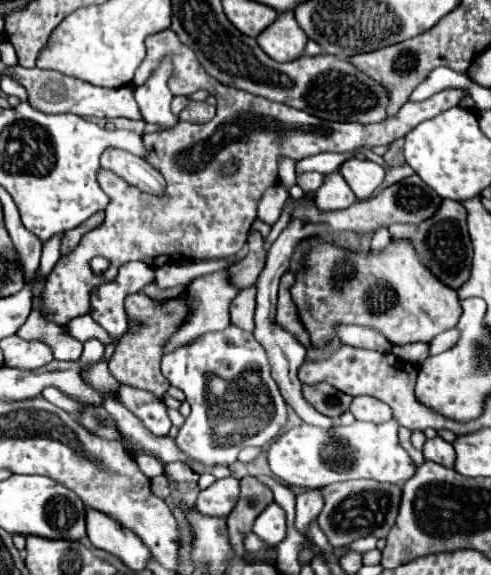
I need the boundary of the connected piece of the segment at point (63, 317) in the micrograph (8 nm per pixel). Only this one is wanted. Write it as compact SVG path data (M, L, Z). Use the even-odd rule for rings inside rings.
M172 29L146 37L146 59L134 75L134 87L146 83L154 73L154 67L158 67L166 55L170 55L174 63L174 75L170 75L168 83L172 95L208 89L218 99L214 129L172 129L142 137L150 153L146 161L166 179L166 191L162 197L146 195L106 169L98 171L98 183L110 197L106 219L98 229L86 233L72 253L62 255L46 277L46 287L42 289L42 311L46 311L54 323L64 325L78 315L86 315L90 291L98 283L114 279L118 267L126 261L142 261L150 267L160 267L176 263L178 259L200 261L236 255L246 243L250 225L258 219L256 209L262 193L274 187L274 181L278 179L280 159L288 157L300 161L316 153L354 153L358 147L388 145L404 137L418 123L456 107L466 95L460 89L446 89L418 103L408 101L394 119L384 119L372 125L322 121L306 111L218 83L218 79L206 75L206 69L198 63L196 55L178 39L178 35L174 35ZM228 163L238 163L234 173L224 173ZM96 255L110 261L110 269L100 275L90 269L90 261Z

